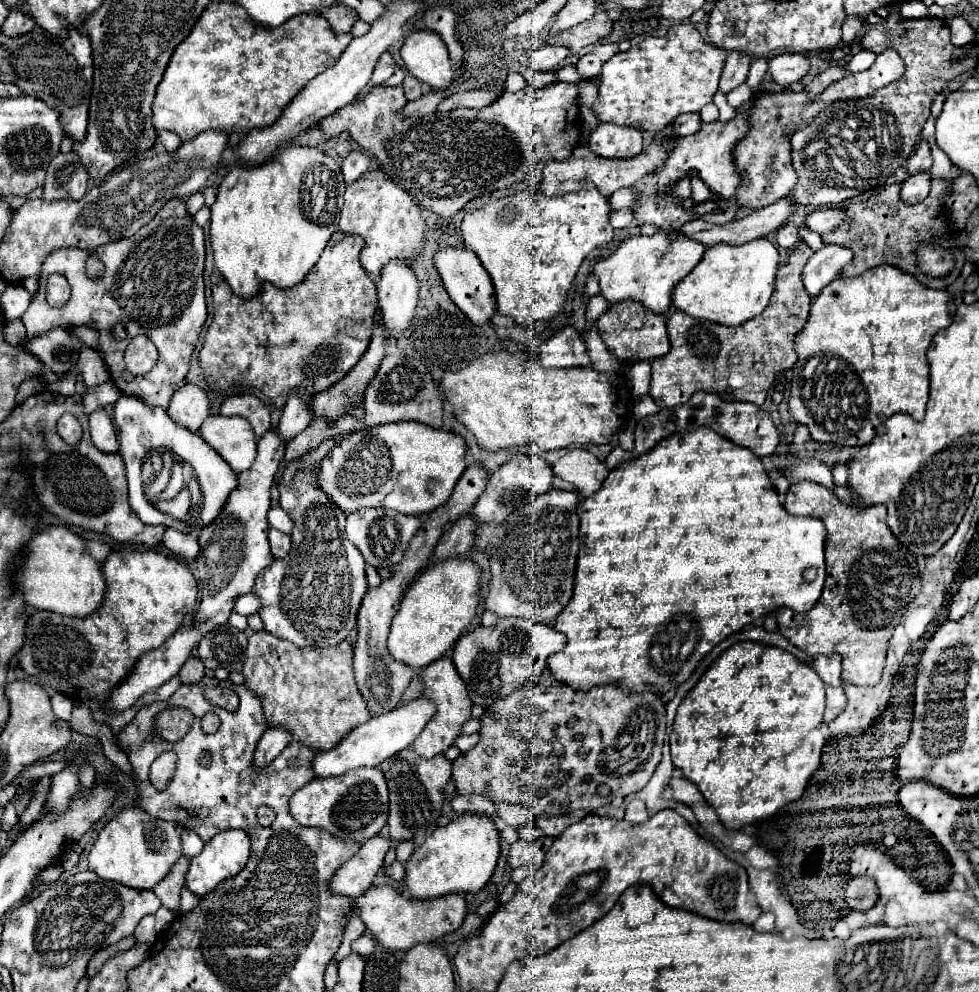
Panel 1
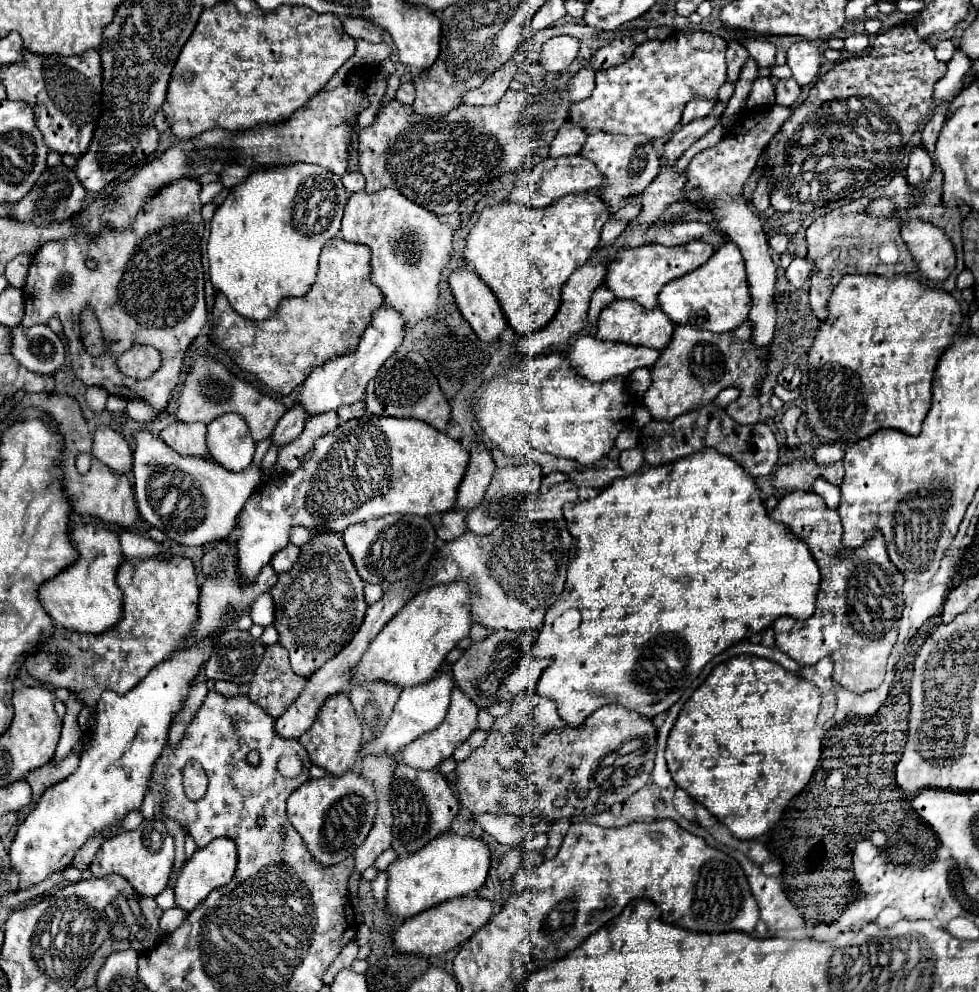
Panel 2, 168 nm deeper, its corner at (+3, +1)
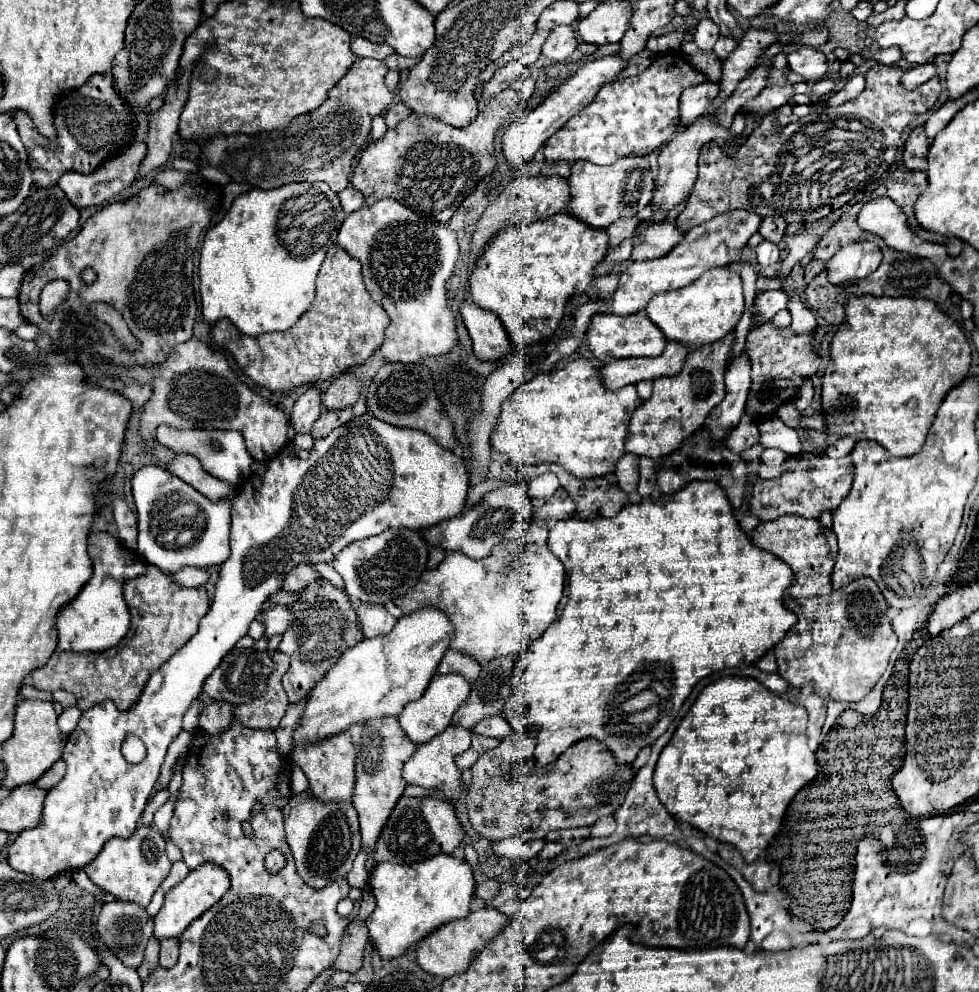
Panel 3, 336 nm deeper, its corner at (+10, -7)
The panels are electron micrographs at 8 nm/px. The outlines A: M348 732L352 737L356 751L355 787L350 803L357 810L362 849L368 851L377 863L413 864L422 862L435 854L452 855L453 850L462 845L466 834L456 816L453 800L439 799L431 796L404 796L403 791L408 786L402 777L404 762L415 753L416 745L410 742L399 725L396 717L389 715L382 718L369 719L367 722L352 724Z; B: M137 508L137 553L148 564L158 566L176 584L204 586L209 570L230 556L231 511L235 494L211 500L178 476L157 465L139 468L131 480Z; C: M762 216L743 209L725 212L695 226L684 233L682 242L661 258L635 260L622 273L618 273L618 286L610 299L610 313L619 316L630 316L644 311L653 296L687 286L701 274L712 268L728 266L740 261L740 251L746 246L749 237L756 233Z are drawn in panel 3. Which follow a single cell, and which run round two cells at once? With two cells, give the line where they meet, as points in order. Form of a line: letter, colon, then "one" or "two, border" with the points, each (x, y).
A: two, border (402, 794), (397, 799), (396, 804), (384, 822), (371, 853)
B: two, border (206, 569), (196, 566), (184, 566), (169, 574)
C: one

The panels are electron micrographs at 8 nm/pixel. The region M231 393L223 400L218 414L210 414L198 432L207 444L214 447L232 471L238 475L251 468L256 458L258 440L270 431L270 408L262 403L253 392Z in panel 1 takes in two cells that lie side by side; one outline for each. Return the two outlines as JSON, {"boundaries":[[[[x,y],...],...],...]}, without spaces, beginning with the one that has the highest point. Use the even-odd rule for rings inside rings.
{"boundaries":[[[[253,392],[231,393],[223,400],[219,409],[219,415],[239,416],[247,419],[252,431],[258,440],[261,440],[267,431],[270,431],[270,408],[262,403]]],[[[210,414],[198,430],[238,475],[251,468],[256,458],[258,439],[247,419]]]]}

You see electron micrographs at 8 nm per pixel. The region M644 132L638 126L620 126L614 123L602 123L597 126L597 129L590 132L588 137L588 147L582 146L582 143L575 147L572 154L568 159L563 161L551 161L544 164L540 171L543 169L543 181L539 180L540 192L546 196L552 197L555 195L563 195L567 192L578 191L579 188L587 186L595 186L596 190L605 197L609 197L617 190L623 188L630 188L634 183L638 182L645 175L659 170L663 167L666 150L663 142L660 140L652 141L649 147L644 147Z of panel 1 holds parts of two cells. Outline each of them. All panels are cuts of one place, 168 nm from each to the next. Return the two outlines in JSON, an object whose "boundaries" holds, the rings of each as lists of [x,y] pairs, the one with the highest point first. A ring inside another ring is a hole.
{"boundaries":[[[[602,123],[590,132],[588,149],[604,158],[630,158],[644,148],[644,132],[638,126]]],[[[660,140],[652,141],[649,147],[644,147],[641,150],[641,153],[638,153],[635,156],[630,158],[604,158],[599,155],[595,155],[593,151],[588,149],[587,146],[582,146],[582,143],[575,147],[575,150],[572,151],[572,154],[568,156],[568,159],[563,161],[551,161],[544,164],[540,171],[543,169],[543,181],[539,180],[540,192],[543,192],[546,196],[552,197],[555,195],[563,195],[567,192],[578,191],[579,188],[584,188],[587,186],[595,186],[596,190],[605,197],[609,197],[615,193],[617,190],[623,188],[630,188],[634,183],[638,182],[645,175],[648,175],[651,172],[659,170],[663,167],[664,159],[666,156],[666,150],[663,142]]]]}

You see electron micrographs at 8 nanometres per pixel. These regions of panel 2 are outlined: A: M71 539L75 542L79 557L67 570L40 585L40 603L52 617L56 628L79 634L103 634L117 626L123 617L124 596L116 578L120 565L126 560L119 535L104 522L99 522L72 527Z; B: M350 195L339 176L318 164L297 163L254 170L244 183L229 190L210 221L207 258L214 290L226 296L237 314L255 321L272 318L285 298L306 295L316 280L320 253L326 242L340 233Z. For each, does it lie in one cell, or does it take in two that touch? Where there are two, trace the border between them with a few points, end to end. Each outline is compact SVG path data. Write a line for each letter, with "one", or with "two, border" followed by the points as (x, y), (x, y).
A: one
B: one

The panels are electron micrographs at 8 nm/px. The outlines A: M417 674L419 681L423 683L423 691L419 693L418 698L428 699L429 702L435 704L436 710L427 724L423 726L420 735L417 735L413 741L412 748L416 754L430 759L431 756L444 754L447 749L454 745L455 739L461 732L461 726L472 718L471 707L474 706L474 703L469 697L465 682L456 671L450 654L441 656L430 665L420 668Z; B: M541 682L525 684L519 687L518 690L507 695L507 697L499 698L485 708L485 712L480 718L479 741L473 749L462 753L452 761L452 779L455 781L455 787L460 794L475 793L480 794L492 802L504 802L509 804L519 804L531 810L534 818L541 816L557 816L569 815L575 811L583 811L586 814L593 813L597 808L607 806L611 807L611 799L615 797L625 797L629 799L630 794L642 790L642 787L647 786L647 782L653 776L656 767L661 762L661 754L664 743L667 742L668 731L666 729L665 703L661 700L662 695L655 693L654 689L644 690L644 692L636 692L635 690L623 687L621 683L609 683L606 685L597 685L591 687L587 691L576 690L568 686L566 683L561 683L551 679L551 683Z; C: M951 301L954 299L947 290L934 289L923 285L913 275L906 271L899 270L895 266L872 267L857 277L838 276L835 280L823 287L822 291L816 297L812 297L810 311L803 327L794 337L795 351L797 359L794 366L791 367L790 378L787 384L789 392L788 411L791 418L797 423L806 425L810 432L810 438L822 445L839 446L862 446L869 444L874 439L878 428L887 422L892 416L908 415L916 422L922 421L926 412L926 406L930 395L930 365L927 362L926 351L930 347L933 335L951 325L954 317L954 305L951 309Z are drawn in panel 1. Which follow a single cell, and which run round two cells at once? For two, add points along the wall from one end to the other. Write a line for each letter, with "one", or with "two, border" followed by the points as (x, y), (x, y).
A: one
B: one
C: one

